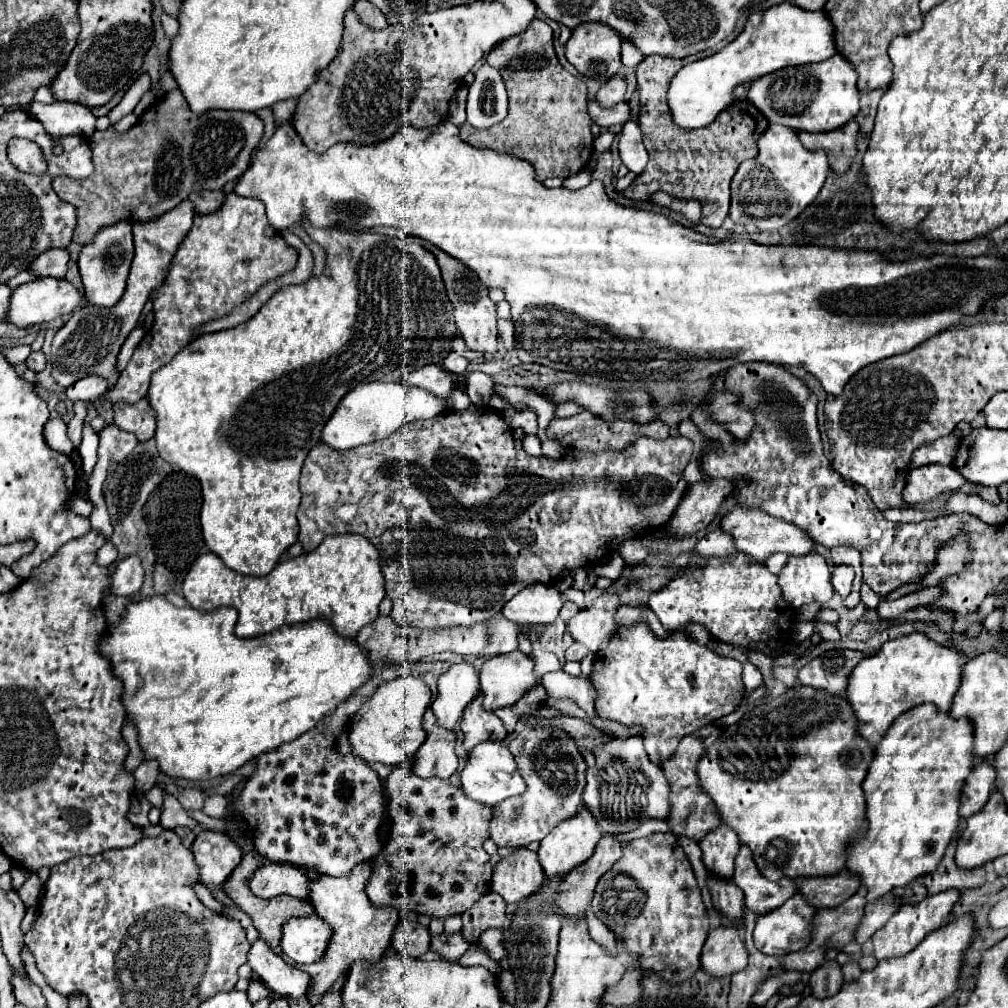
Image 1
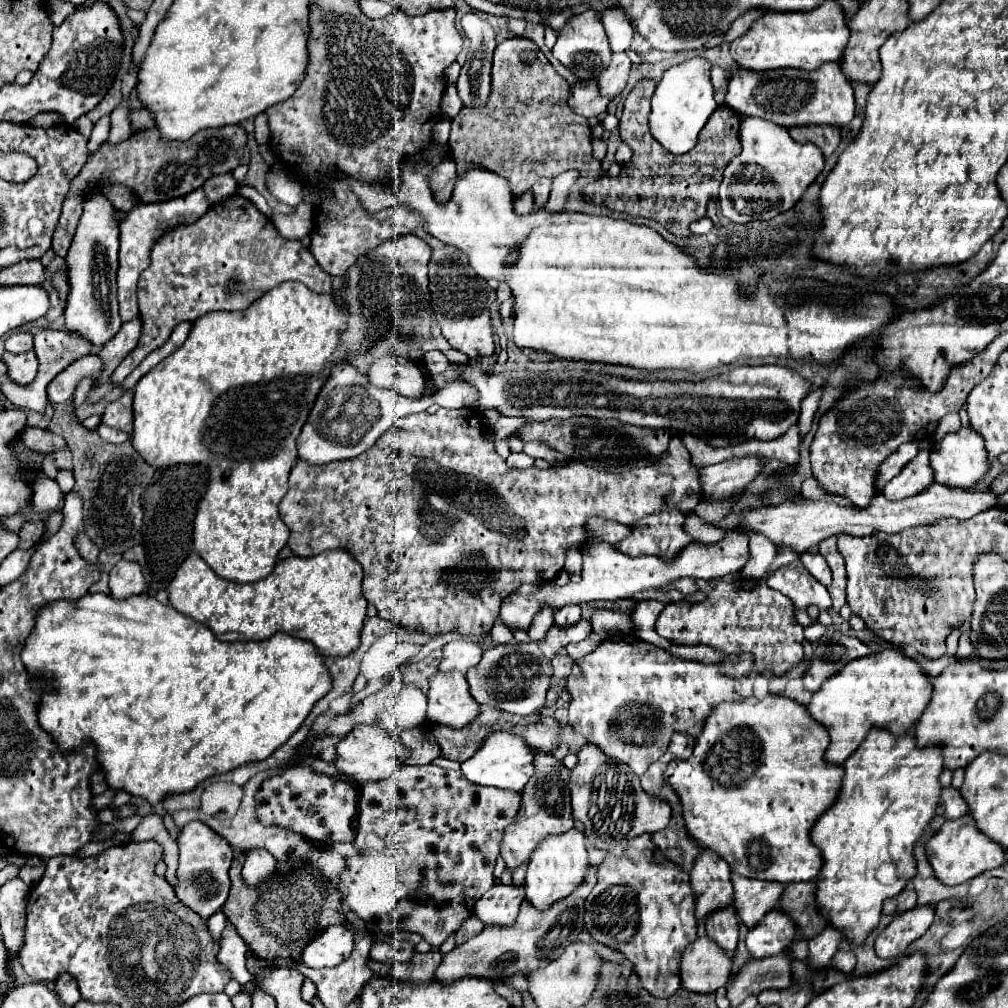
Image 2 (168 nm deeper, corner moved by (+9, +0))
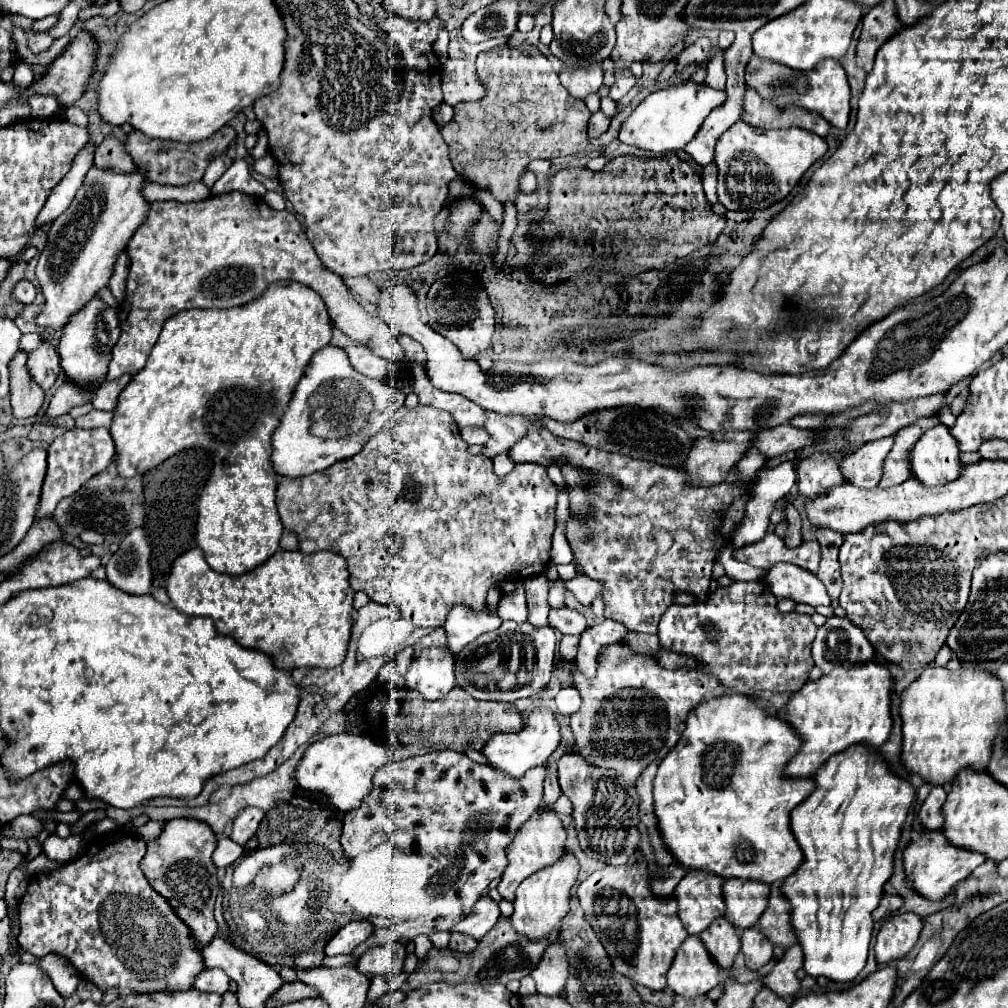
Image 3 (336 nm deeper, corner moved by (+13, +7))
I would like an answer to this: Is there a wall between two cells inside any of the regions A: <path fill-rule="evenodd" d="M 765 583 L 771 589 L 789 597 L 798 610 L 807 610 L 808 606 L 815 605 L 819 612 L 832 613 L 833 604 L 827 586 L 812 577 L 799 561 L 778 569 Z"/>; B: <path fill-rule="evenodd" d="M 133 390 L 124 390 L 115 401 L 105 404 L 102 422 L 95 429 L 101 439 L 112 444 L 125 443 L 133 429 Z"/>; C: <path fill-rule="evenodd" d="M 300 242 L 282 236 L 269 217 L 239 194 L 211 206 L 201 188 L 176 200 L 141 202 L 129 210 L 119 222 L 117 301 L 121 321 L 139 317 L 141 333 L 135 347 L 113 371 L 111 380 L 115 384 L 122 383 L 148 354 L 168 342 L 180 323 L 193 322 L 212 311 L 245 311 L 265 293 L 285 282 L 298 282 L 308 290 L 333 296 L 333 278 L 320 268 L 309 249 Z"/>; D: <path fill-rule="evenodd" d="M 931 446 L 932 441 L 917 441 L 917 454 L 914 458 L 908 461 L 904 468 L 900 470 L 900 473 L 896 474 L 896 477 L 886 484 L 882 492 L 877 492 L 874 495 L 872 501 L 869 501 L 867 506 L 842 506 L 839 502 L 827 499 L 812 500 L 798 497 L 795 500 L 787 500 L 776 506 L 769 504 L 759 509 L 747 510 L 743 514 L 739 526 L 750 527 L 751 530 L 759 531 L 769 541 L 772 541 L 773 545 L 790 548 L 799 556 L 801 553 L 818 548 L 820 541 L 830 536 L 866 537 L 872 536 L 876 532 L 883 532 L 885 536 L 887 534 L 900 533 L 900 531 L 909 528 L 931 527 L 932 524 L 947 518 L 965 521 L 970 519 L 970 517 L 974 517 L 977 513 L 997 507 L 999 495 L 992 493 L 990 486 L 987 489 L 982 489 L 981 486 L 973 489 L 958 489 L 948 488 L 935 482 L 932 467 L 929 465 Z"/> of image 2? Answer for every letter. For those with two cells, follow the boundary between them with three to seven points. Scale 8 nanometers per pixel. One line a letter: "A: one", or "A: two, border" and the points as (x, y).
A: one
B: two, border (101, 422), (115, 427), (128, 433)
C: two, border (211, 206), (192, 222), (168, 229), (151, 246), (149, 264), (136, 283), (139, 316)
D: two, border (934, 482), (915, 494), (895, 500), (888, 499), (882, 492)

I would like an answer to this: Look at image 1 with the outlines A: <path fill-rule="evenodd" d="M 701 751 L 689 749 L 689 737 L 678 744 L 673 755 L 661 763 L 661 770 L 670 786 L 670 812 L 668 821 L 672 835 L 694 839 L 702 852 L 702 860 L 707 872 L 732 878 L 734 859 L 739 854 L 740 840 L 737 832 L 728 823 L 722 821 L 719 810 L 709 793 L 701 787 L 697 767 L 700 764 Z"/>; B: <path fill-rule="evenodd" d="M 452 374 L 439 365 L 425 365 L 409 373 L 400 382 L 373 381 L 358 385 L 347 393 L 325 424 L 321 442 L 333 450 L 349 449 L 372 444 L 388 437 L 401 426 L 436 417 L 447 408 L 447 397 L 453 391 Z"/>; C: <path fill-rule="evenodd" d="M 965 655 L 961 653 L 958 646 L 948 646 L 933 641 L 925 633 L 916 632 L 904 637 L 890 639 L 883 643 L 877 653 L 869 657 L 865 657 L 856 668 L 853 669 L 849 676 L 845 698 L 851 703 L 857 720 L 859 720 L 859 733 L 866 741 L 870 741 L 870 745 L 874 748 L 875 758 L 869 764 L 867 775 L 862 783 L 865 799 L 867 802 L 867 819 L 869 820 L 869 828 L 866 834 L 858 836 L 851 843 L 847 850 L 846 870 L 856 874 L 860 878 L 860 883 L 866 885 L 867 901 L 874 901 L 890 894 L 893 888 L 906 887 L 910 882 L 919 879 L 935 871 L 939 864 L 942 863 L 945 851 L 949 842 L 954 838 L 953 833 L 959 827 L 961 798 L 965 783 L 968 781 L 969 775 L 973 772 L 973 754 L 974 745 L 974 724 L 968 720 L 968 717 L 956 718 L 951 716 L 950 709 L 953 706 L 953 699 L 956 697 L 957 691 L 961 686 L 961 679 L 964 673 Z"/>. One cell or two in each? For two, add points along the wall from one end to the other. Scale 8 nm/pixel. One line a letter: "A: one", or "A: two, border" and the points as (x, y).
A: two, border (721, 819), (715, 828), (697, 841)
B: two, border (401, 381), (424, 388), (436, 396), (446, 398)
C: two, border (949, 712), (940, 710), (932, 702), (913, 706), (905, 710), (890, 725), (874, 748)

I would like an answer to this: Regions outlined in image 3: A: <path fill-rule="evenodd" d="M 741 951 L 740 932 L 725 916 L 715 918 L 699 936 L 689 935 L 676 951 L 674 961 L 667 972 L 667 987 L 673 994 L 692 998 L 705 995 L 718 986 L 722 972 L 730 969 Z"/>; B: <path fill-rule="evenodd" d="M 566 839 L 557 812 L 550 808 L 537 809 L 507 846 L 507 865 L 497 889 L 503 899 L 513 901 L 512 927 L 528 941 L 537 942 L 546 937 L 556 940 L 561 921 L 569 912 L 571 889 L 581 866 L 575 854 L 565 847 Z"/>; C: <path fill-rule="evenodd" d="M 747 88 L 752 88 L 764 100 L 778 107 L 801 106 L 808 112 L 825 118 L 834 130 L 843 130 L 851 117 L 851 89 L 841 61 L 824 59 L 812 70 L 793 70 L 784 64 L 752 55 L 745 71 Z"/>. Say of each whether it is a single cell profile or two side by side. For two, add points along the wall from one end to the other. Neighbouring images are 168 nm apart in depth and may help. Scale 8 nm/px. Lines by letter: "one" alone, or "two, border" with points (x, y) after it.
A: two, border (699, 936), (701, 942), (722, 971)
B: two, border (566, 848), (562, 855), (550, 864), (526, 877), (517, 886), (514, 892), (514, 900)
C: one

